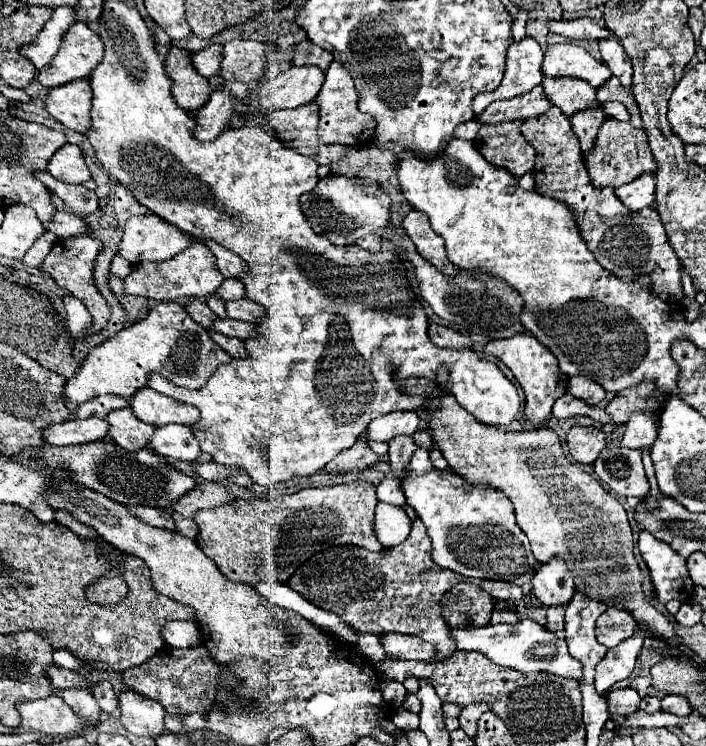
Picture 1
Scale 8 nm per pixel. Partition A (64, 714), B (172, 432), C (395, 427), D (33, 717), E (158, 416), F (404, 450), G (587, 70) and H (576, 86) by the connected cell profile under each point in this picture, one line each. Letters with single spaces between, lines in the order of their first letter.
A D
B
C
E
F
G
H

